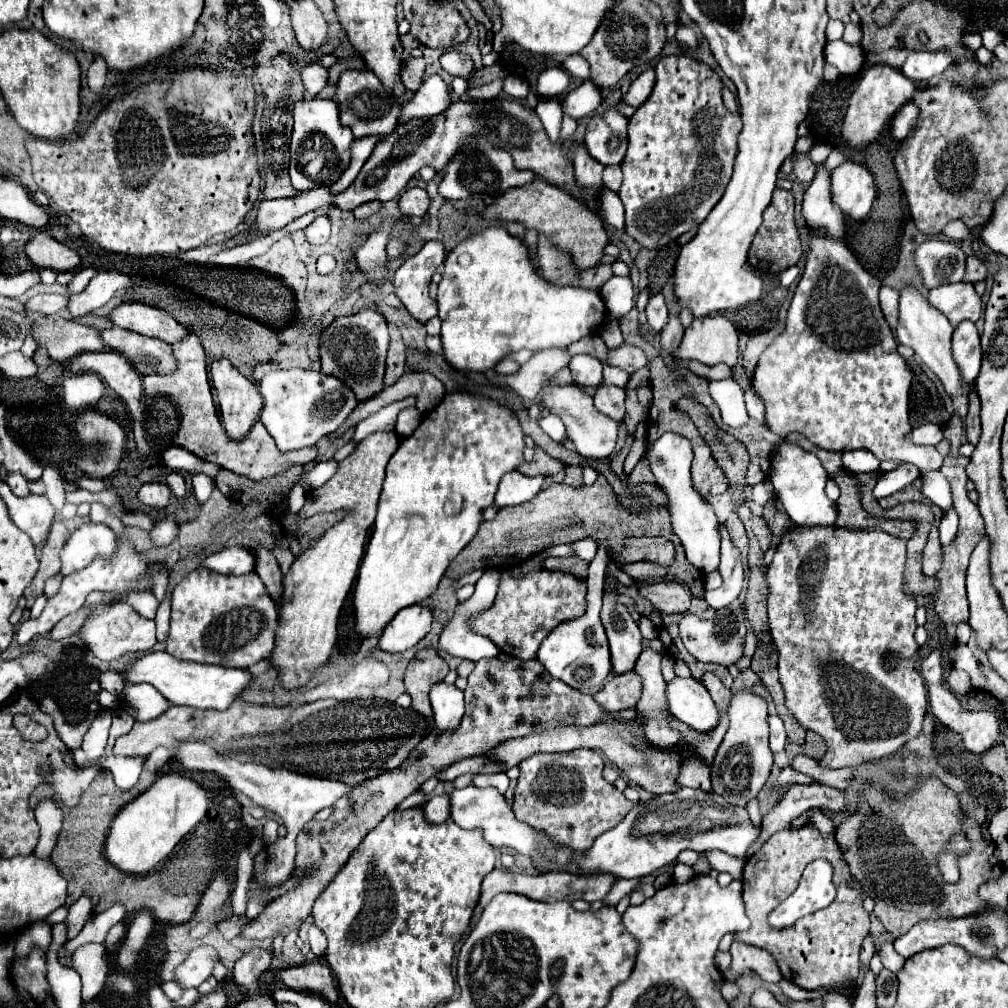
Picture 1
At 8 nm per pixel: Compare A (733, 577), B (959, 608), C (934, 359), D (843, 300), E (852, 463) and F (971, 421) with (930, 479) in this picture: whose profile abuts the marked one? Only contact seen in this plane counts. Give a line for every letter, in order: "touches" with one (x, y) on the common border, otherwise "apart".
A: apart
B: touches (949, 487)
C: apart
D: touches (930, 471)
E: apart
F: apart

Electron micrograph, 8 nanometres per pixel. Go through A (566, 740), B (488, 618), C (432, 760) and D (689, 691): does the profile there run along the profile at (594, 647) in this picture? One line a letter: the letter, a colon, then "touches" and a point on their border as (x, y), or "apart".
A: apart
B: touches (565, 620)
C: touches (557, 678)
D: apart

